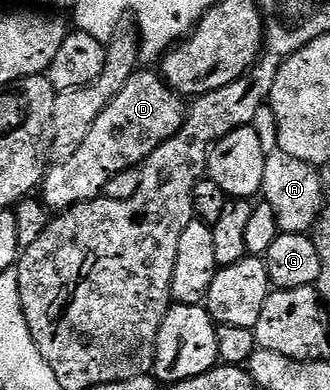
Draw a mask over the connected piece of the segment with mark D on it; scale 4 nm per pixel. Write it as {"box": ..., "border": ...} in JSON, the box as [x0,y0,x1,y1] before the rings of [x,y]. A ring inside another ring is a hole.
{"box":[40,68,187,212],"border":[[[150,68],[135,70],[128,84],[120,88],[112,104],[100,112],[100,120],[92,124],[92,132],[88,132],[84,144],[80,144],[80,152],[63,162],[54,162],[47,169],[40,187],[42,203],[51,212],[61,212],[99,197],[112,176],[141,167],[146,158],[152,156],[160,144],[164,144],[164,140],[176,136],[186,121],[187,109],[183,95],[175,92],[162,79],[161,73],[154,71],[153,74]]]}

